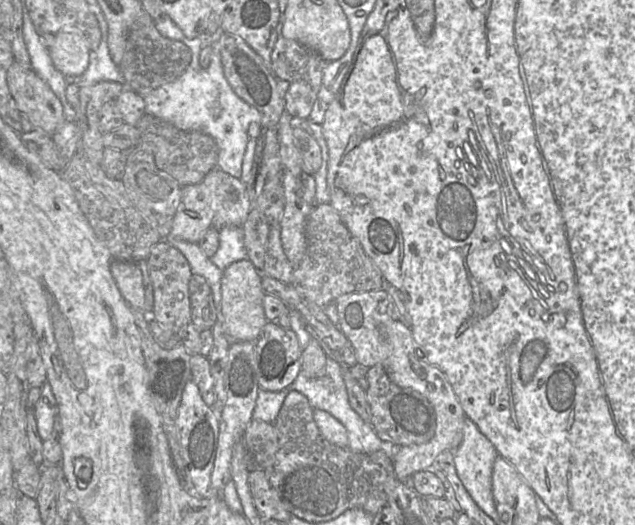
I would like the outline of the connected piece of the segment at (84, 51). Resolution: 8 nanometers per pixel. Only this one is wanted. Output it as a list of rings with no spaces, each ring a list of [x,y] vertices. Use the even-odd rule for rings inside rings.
[[[65,27],[57,34],[48,51],[60,72],[67,78],[77,78],[86,71],[92,50],[79,29]]]

